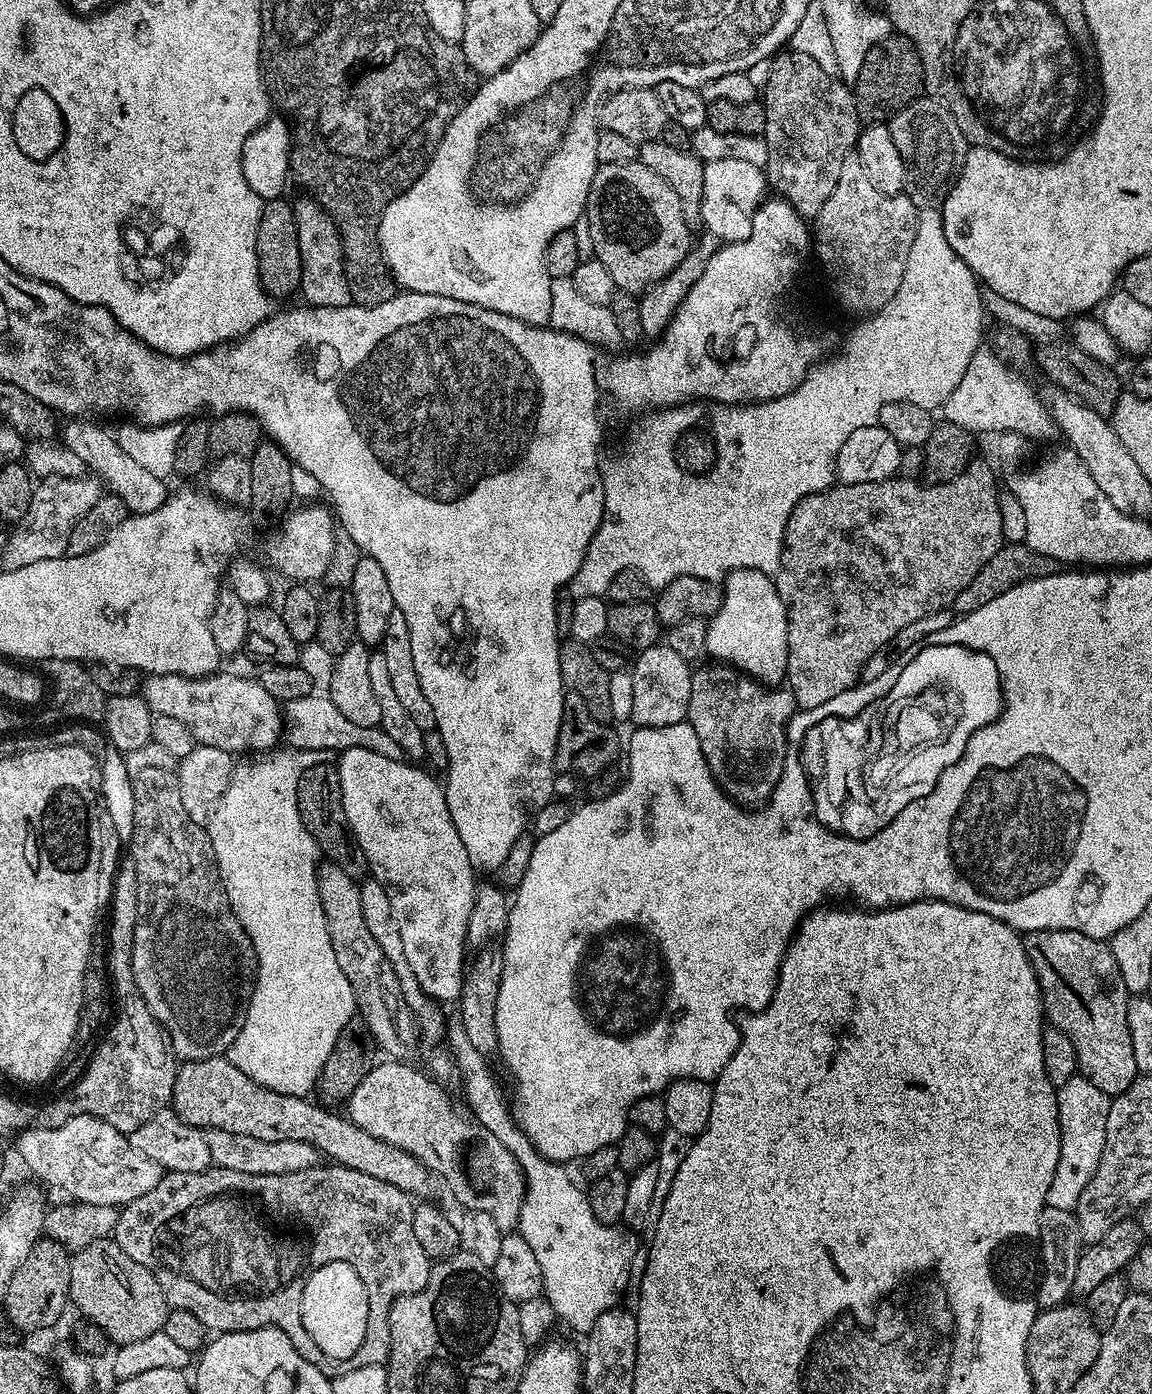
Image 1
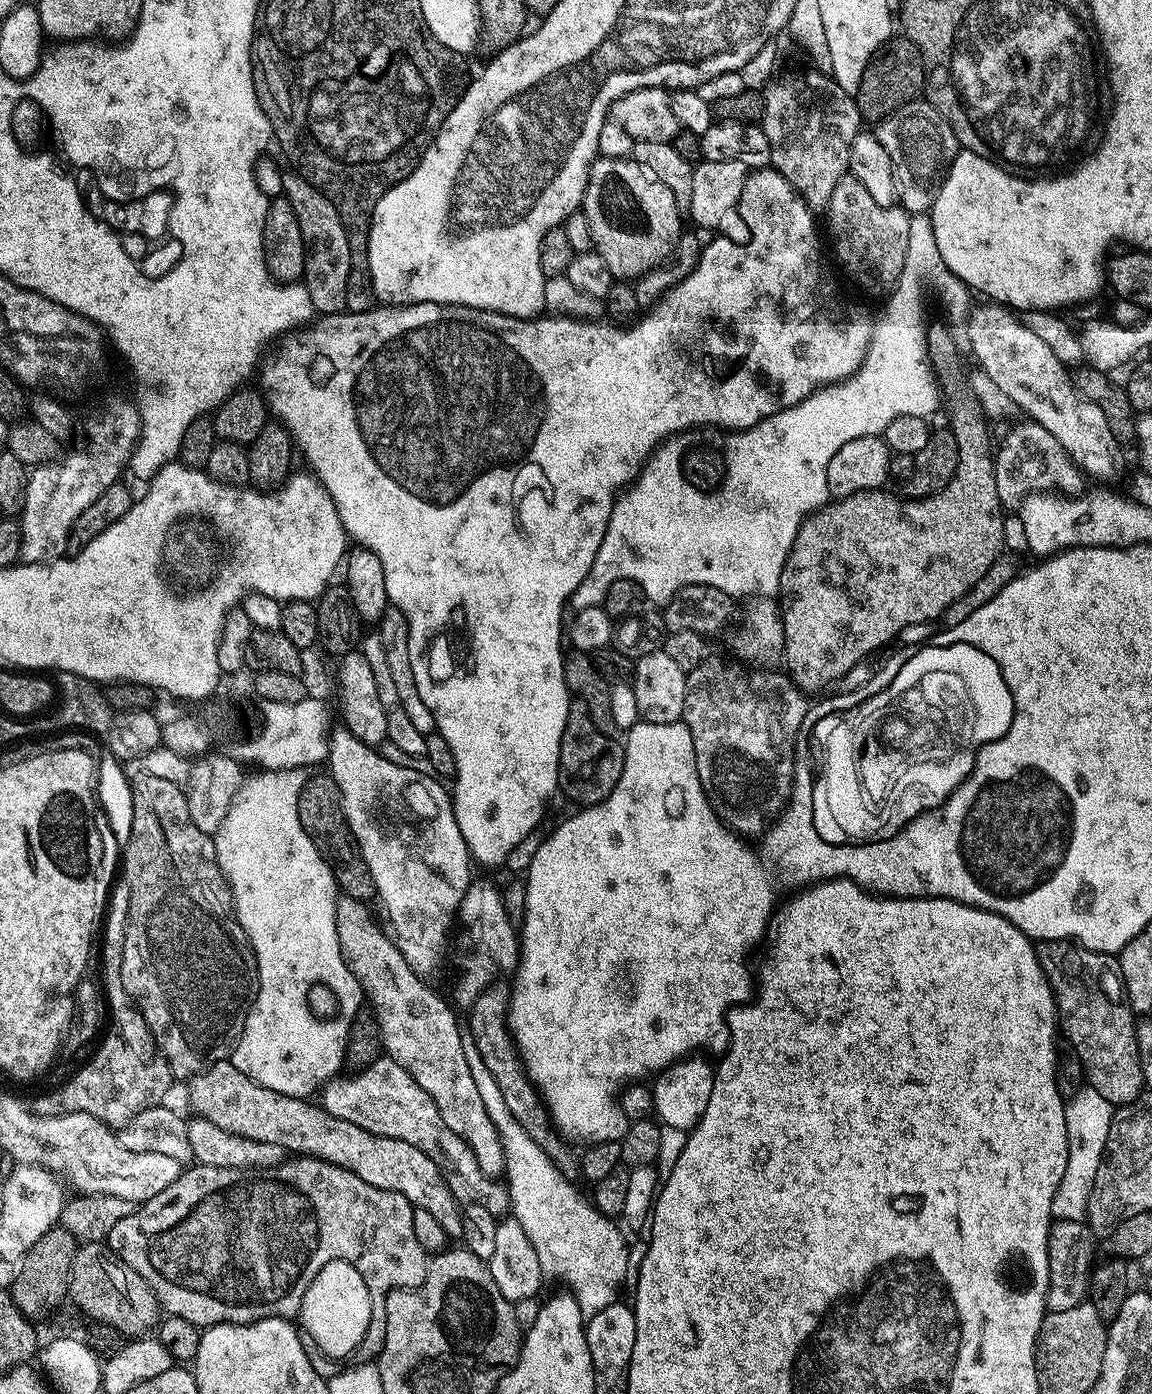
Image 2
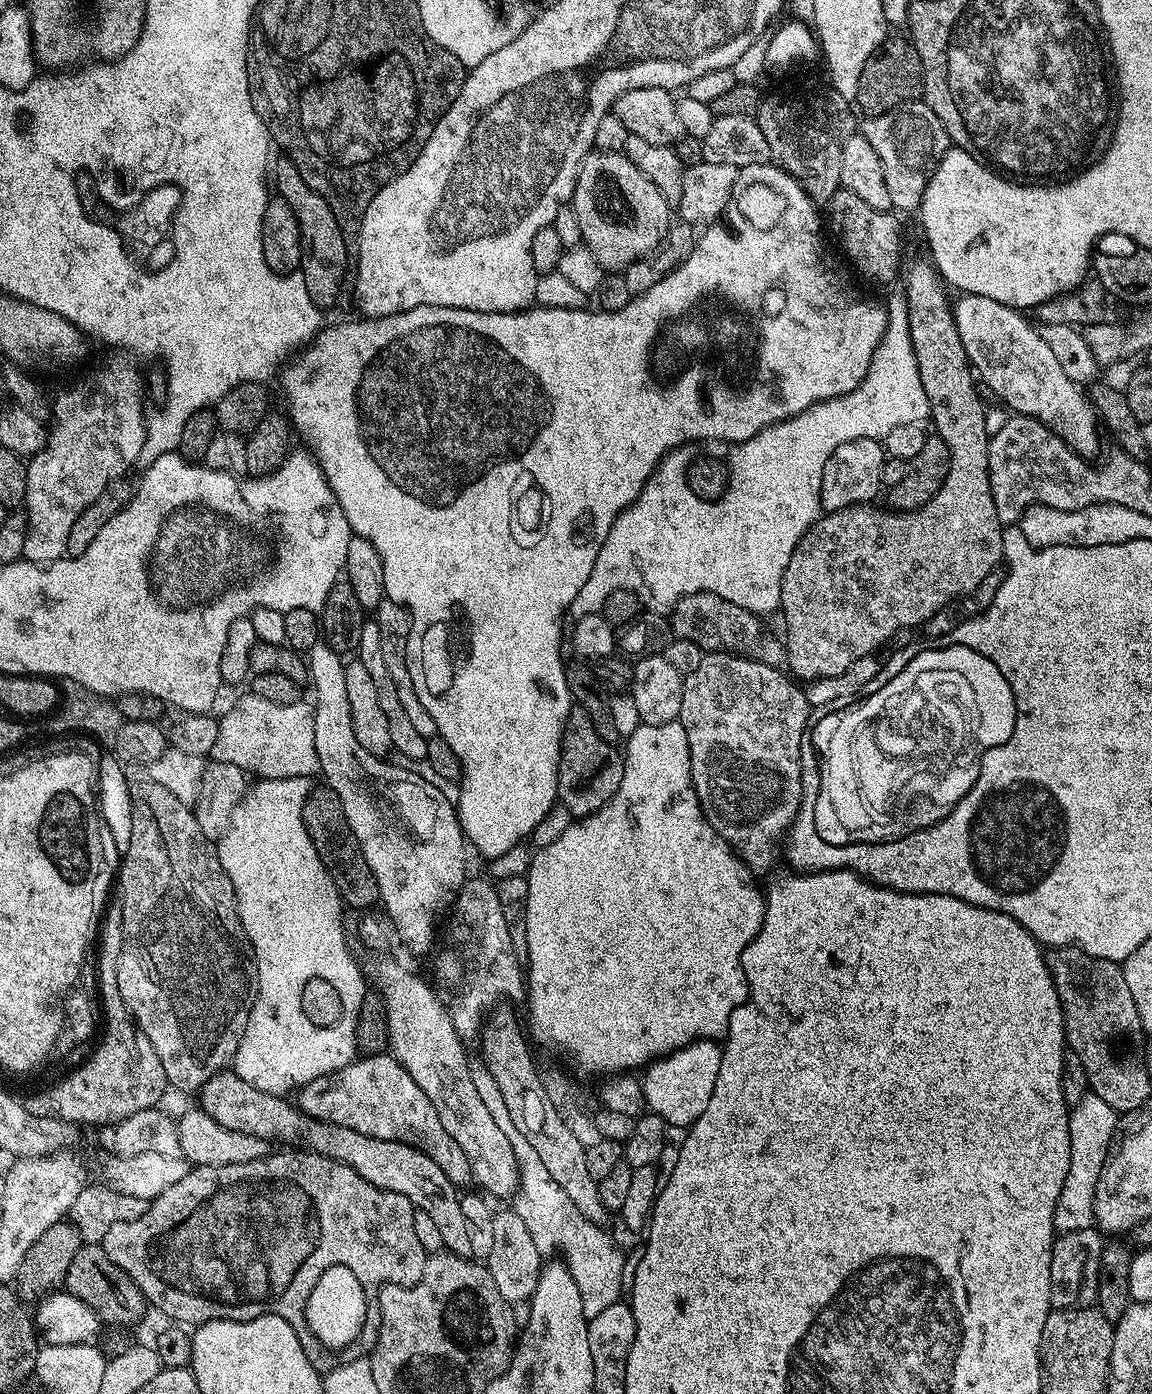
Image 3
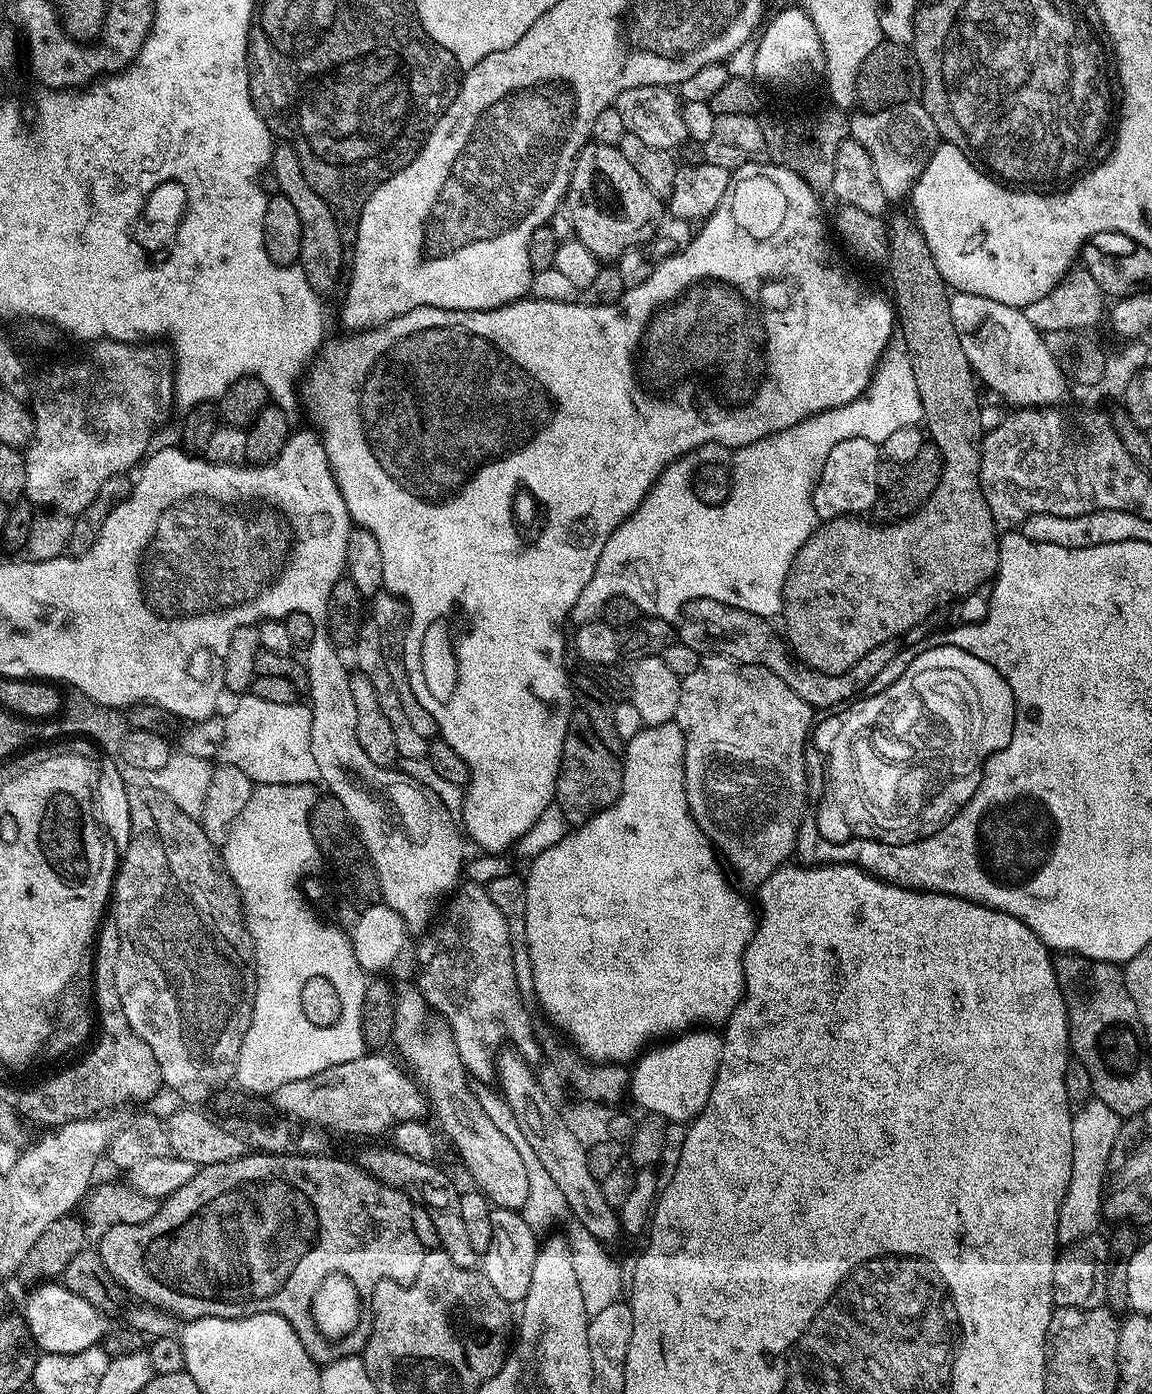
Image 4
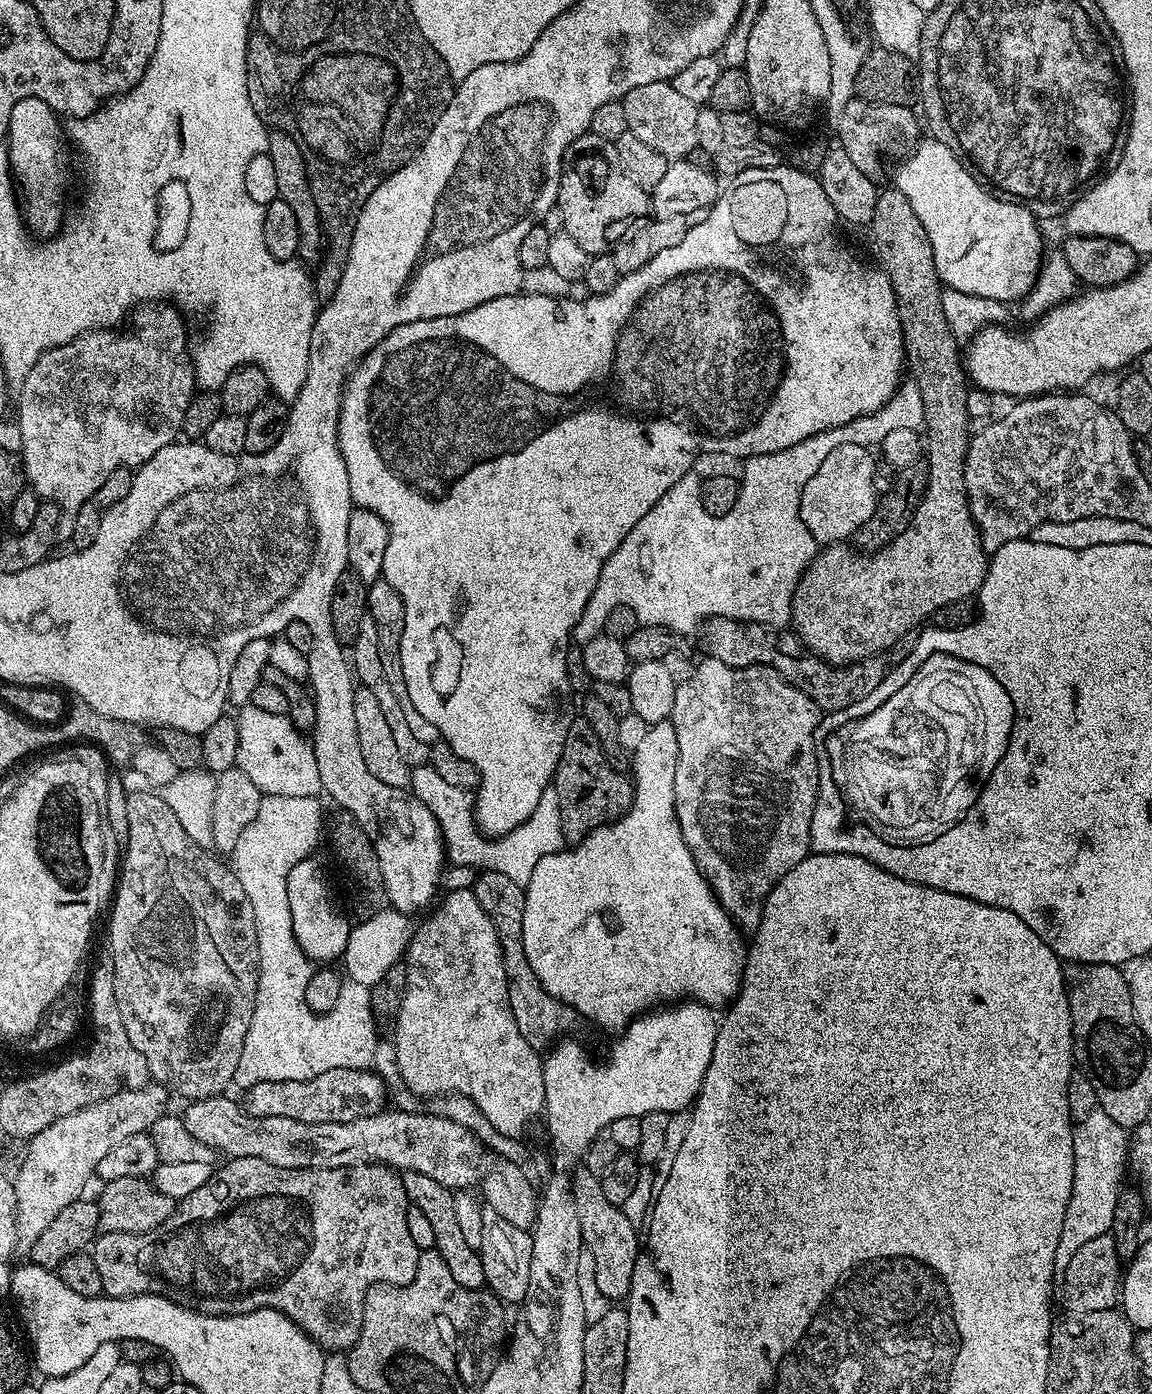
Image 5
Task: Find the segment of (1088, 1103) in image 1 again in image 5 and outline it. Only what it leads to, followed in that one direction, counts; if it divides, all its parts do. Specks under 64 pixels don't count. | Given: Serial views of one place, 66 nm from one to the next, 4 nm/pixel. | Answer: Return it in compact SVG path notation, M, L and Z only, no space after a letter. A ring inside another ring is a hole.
M1095 1110L1082 1118L1072 1129L1074 1138L1074 1186L1070 1190L1070 1202L1066 1206L1066 1218L1062 1218L1062 1234L1058 1238L1058 1250L1054 1254L1054 1270L1062 1274L1074 1254L1082 1250L1086 1242L1112 1231L1115 1207L1126 1176L1129 1129L1118 1126L1110 1114Z

